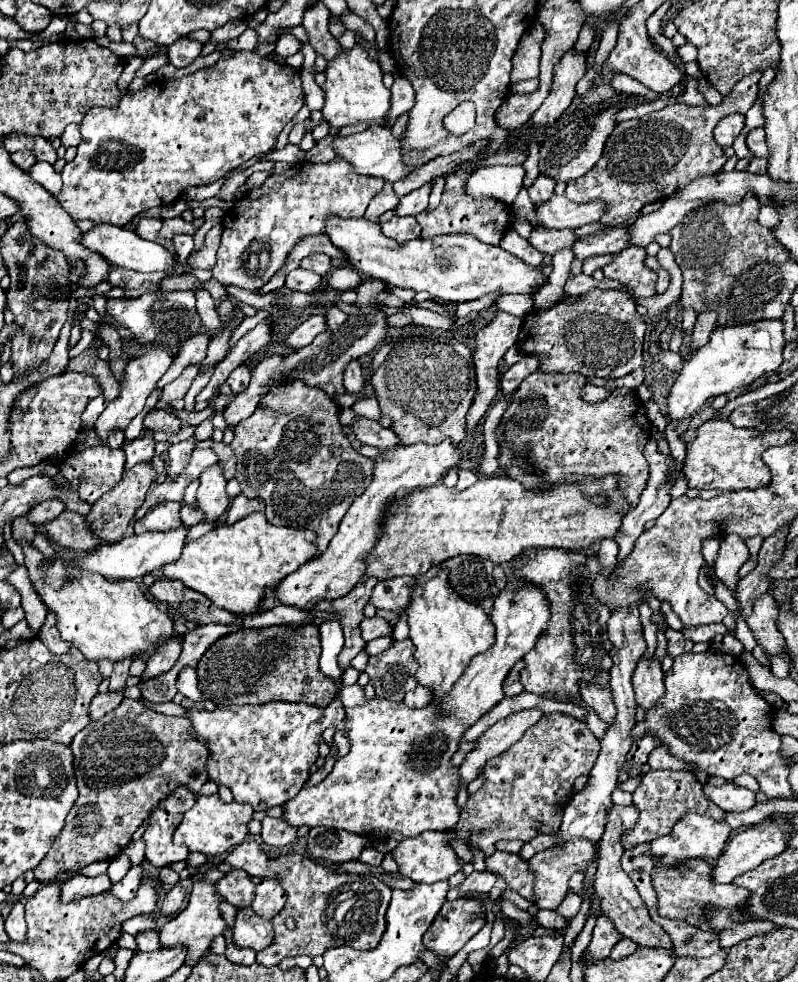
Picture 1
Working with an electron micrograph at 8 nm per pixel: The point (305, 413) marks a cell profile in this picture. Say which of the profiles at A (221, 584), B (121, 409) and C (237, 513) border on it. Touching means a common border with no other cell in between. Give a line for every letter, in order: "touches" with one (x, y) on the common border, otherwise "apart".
A: touches (295, 527)
B: apart
C: touches (255, 497)

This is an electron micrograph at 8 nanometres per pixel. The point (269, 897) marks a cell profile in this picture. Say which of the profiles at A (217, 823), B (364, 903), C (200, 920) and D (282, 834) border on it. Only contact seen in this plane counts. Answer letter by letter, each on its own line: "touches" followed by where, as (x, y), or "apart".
A: apart
B: touches (281, 887)
C: apart
D: apart

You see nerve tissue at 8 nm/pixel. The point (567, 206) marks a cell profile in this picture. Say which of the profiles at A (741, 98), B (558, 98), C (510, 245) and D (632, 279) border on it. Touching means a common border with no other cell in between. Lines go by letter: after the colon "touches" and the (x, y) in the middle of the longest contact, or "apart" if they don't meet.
A: touches (588, 201)
B: apart
C: apart
D: apart

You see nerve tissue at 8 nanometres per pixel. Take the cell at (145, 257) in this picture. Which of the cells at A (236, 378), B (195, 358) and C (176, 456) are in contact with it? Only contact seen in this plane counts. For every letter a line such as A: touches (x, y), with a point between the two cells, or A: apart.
A: apart
B: apart
C: apart

